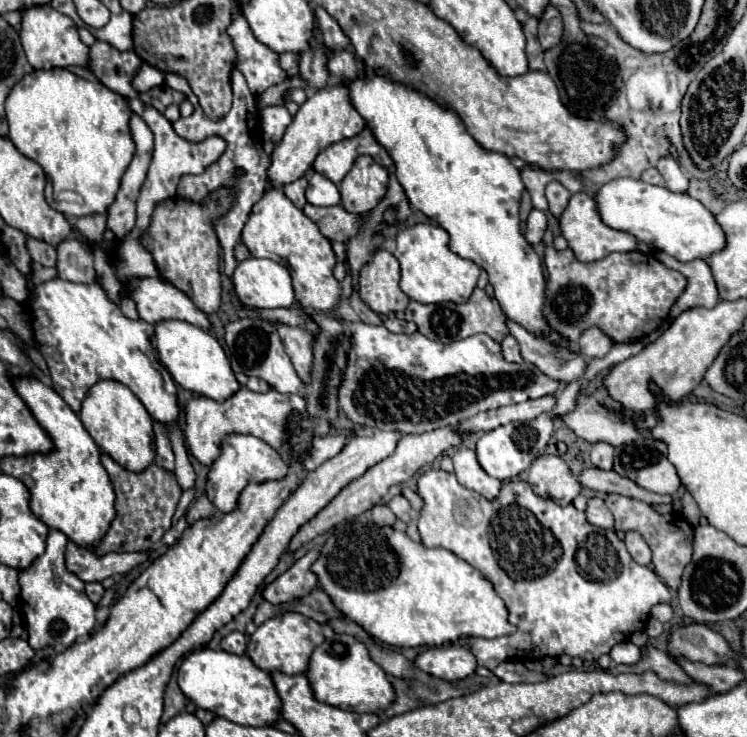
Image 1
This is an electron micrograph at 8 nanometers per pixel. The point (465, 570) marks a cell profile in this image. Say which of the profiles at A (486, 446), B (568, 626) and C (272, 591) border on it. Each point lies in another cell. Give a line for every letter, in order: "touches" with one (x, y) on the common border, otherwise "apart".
A: apart
B: touches (489, 581)
C: touches (314, 564)

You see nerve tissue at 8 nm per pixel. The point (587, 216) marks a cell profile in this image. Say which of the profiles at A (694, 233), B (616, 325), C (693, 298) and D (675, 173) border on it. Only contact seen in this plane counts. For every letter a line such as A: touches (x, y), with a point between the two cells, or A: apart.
A: touches (609, 225)
B: touches (598, 259)
C: apart
D: apart

